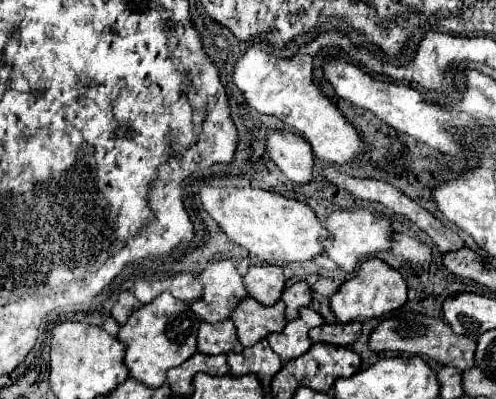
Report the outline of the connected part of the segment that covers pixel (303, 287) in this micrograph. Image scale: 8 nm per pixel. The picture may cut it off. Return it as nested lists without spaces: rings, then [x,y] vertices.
[[[299,280],[283,292],[281,300],[285,302],[285,318],[295,320],[299,316],[299,308],[311,304],[311,288],[305,280]]]

